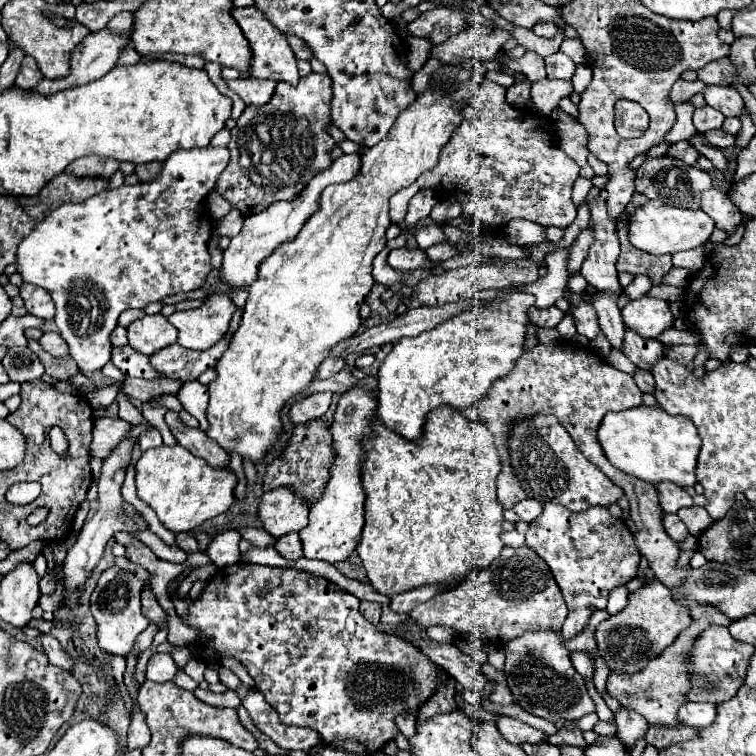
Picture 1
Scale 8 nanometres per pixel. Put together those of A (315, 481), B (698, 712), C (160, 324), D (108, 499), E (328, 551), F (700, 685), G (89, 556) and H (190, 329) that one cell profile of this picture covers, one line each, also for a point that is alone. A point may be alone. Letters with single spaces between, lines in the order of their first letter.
A
B
C
D G
E
F
H

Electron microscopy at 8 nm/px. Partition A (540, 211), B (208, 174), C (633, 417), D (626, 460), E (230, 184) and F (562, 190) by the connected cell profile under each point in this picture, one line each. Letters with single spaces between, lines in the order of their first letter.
A F
B
C D
E

